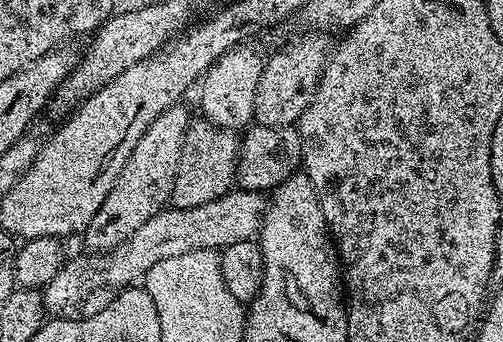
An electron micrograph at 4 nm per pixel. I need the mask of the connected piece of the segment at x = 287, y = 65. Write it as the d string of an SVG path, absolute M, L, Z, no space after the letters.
M310 28L307 34L291 40L282 46L274 55L262 63L260 84L256 84L256 108L254 122L260 126L294 126L298 117L312 104L320 76L326 67L326 60L332 50L332 42L325 38L325 33Z

